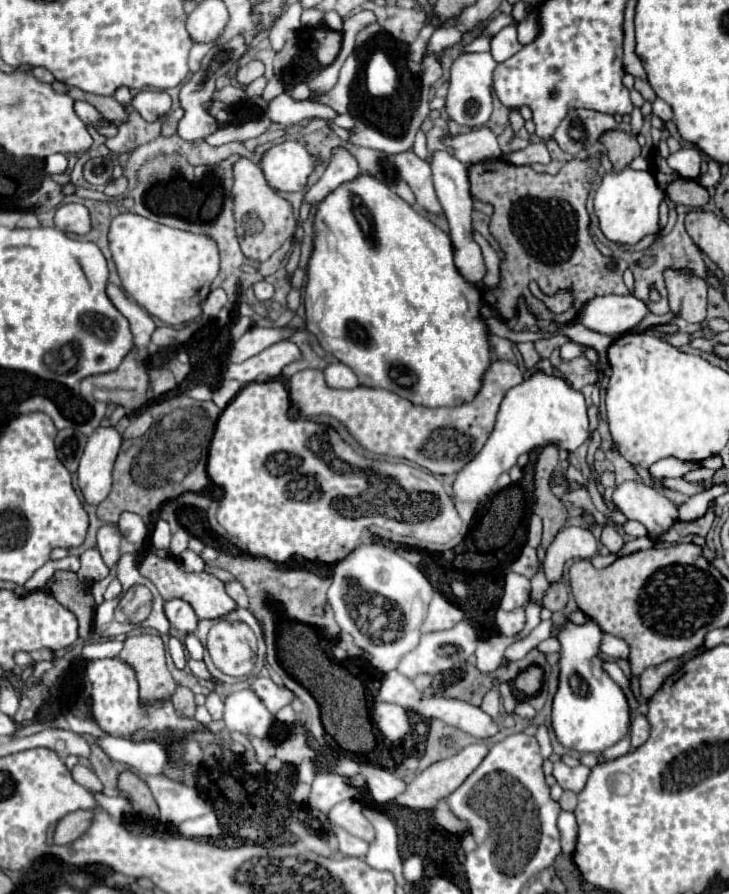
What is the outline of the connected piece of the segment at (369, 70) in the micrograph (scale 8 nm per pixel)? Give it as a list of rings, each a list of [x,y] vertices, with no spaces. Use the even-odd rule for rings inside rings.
[[[385,52],[371,54],[365,68],[365,84],[371,96],[391,96],[397,86],[397,72]]]

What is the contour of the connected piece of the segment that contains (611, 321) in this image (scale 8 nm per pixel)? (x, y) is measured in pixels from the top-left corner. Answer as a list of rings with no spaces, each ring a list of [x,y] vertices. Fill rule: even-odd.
[[[601,296],[591,300],[577,316],[577,322],[583,326],[603,332],[603,334],[621,334],[637,326],[649,308],[643,300],[629,296]]]

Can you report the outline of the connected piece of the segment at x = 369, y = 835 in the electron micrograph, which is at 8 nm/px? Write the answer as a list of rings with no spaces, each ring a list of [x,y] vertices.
[[[345,800],[345,802],[337,804],[329,812],[329,820],[333,820],[341,828],[345,828],[349,834],[353,834],[353,836],[357,836],[369,844],[375,842],[373,824],[361,814],[361,804],[355,800]]]

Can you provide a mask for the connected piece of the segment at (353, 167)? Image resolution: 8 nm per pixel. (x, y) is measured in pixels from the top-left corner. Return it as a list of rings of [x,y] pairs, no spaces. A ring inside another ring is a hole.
[[[335,146],[331,150],[331,160],[327,164],[325,174],[321,176],[321,180],[315,186],[311,186],[305,192],[303,200],[309,202],[309,204],[317,204],[331,190],[335,190],[335,186],[339,186],[339,184],[355,178],[355,174],[359,174],[359,166],[357,166],[355,156],[345,146]]]

